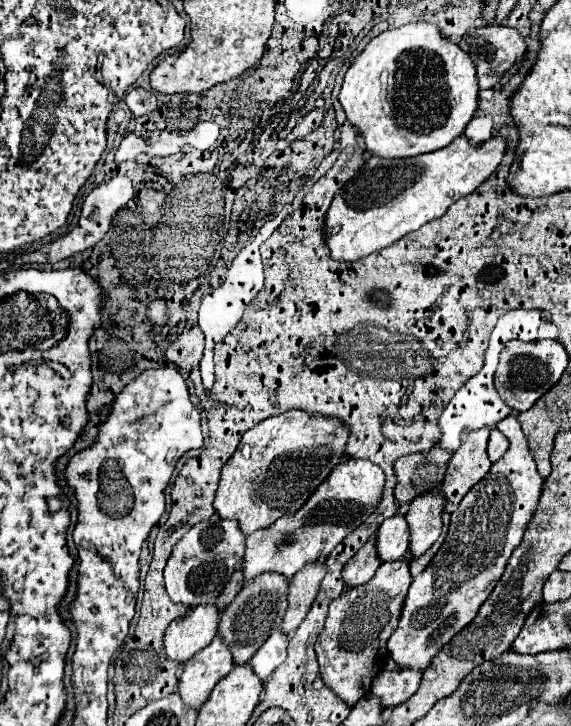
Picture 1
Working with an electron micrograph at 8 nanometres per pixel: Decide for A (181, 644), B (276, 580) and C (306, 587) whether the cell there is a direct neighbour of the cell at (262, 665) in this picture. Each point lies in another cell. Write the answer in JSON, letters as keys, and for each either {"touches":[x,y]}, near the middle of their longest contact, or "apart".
{"A":"apart","B":{"touches":[262,643]},"C":{"touches":[283,631]}}

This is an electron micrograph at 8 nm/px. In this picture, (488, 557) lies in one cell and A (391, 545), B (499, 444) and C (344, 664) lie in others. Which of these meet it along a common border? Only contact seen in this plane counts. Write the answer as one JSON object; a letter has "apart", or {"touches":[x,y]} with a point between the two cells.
{"A":"apart","B":{"touches":[507,441]},"C":{"touches":[399,619]}}

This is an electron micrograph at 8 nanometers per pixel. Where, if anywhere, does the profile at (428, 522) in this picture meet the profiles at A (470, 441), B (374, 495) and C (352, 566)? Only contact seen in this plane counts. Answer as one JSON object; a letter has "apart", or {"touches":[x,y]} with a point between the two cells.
{"A":{"touches":[442,494]},"B":"apart","C":"apart"}

